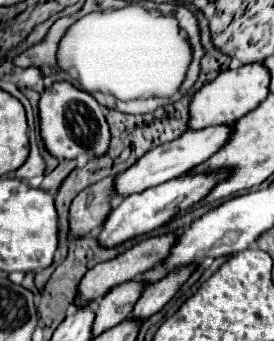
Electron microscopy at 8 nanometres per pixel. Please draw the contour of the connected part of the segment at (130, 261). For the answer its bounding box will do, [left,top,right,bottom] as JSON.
[77,234,175,306]

